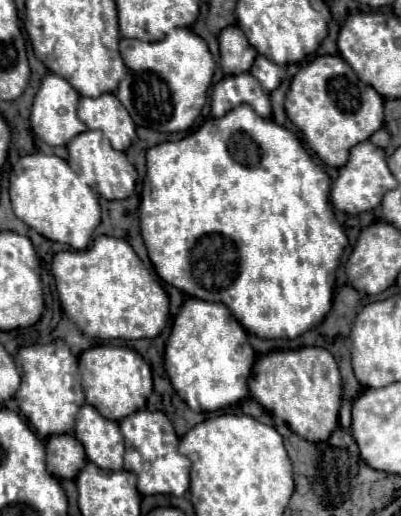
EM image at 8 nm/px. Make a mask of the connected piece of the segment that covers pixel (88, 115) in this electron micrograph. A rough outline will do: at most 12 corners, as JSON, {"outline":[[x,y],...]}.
{"outline":[[114,94],[80,98],[78,118],[100,130],[114,150],[136,136]]}

